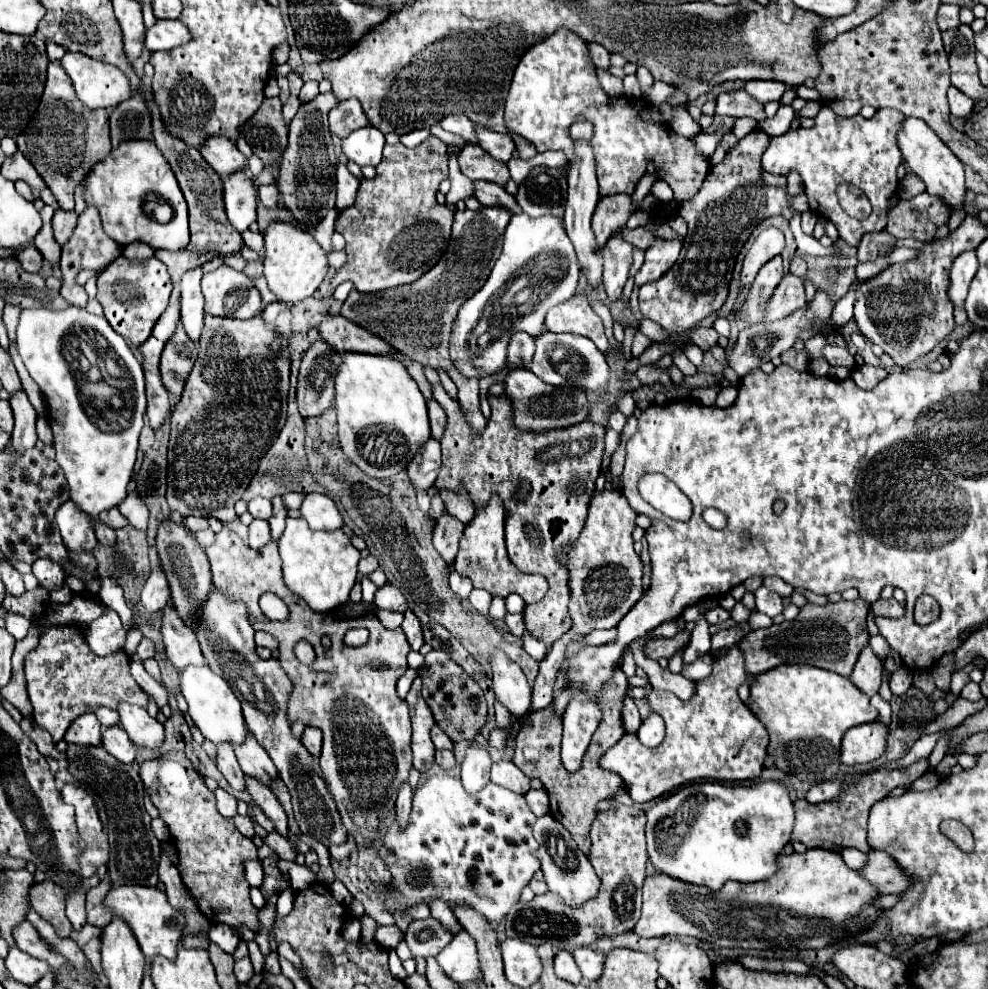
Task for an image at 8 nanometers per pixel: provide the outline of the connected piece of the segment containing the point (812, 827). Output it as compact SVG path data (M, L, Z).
M921 759L921 761L909 765L907 769L875 771L871 775L865 775L861 783L845 787L841 797L837 797L835 801L811 805L805 799L797 799L795 801L795 817L797 819L795 819L795 827L793 827L793 833L791 833L791 841L801 841L807 847L823 847L823 849L829 849L829 851L841 851L843 847L855 847L855 849L867 853L869 851L869 845L867 845L867 817L869 817L869 809L873 807L873 803L887 797L887 793L893 787L911 785L927 769L929 769L929 761Z

